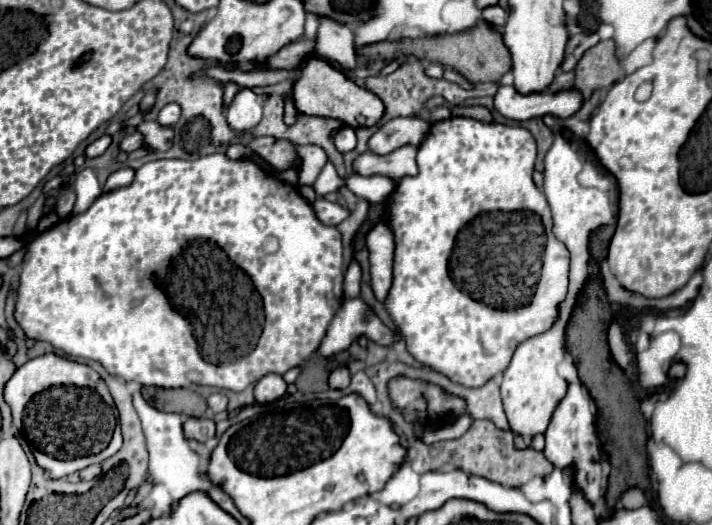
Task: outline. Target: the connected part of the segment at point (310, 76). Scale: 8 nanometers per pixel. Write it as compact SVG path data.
M310 57L304 63L302 75L294 83L292 99L294 99L294 105L298 107L298 111L304 115L332 117L332 119L346 123L348 127L354 127L354 129L372 127L384 117L384 103L380 103L380 99L374 93L358 87L342 71L330 67L326 61L316 59L316 57Z

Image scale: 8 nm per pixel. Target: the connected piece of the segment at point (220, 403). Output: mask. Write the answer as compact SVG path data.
M214 393L214 395L208 397L208 407L210 407L214 413L226 411L226 407L228 407L228 397L222 395L222 393Z

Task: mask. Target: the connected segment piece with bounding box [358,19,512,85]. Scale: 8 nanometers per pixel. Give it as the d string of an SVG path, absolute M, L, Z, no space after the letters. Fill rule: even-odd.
M484 19L478 21L476 27L462 31L462 33L454 33L454 35L438 35L438 37L426 37L426 39L414 39L414 41L382 41L376 45L368 45L358 49L360 55L366 57L384 57L390 59L394 55L414 55L422 61L438 61L440 65L452 67L456 69L460 75L464 75L470 83L498 83L502 79L504 73L508 73L512 69L512 57L508 47L502 41L502 35Z

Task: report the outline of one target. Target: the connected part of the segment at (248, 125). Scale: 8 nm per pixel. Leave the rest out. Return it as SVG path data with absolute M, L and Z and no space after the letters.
M248 87L240 89L240 93L236 95L236 99L232 101L232 105L226 111L226 121L228 125L238 131L250 131L254 129L262 119L262 103L258 99L256 93L252 93Z

